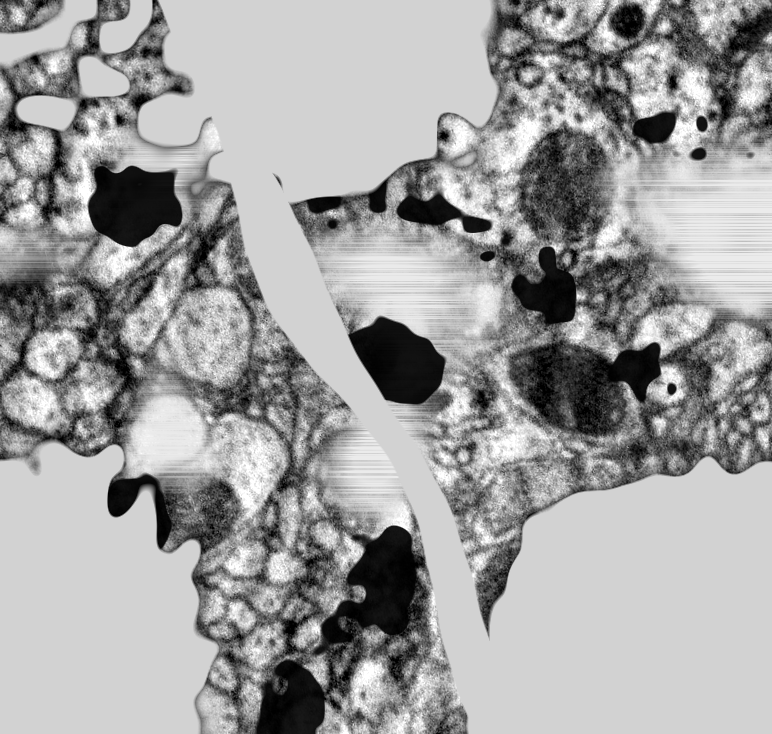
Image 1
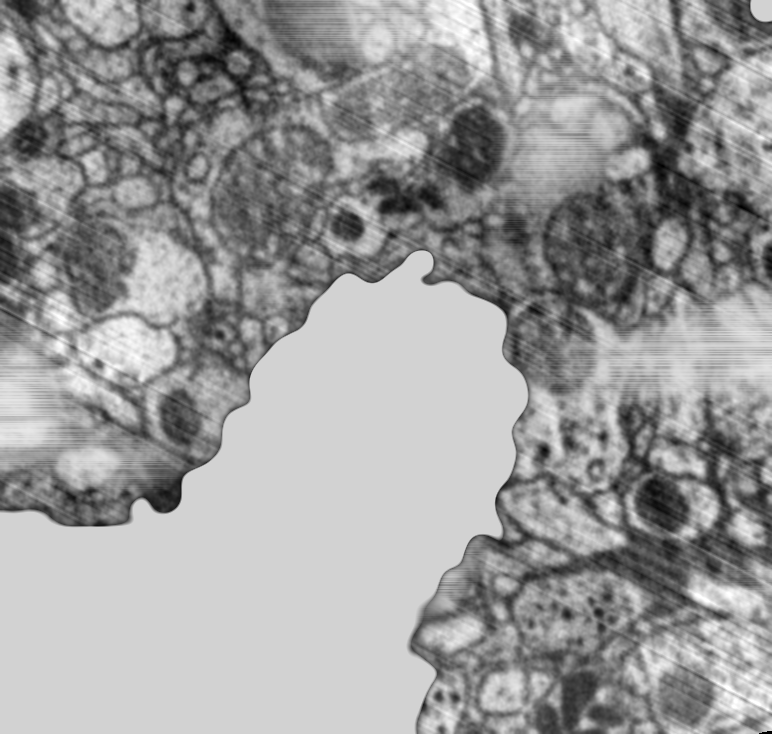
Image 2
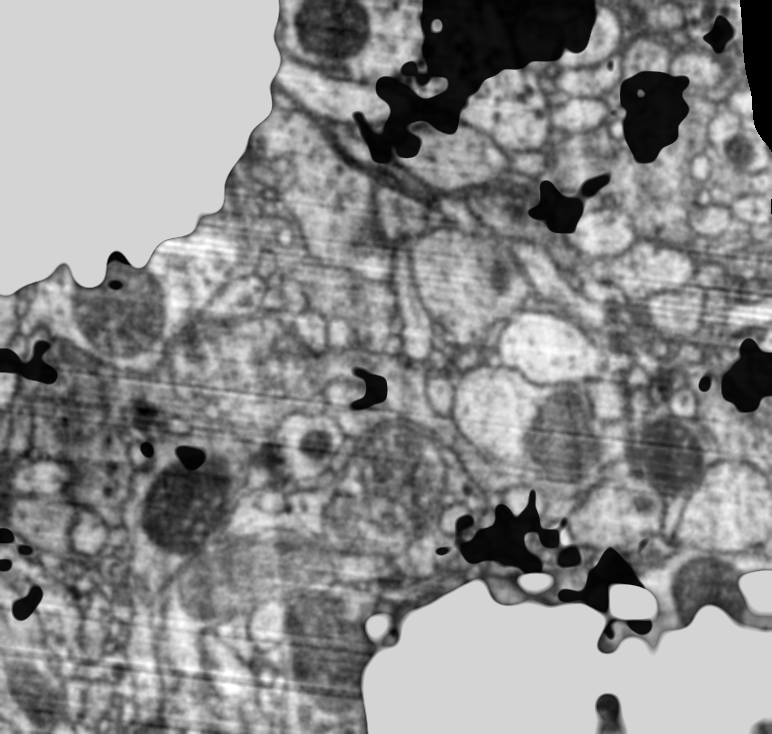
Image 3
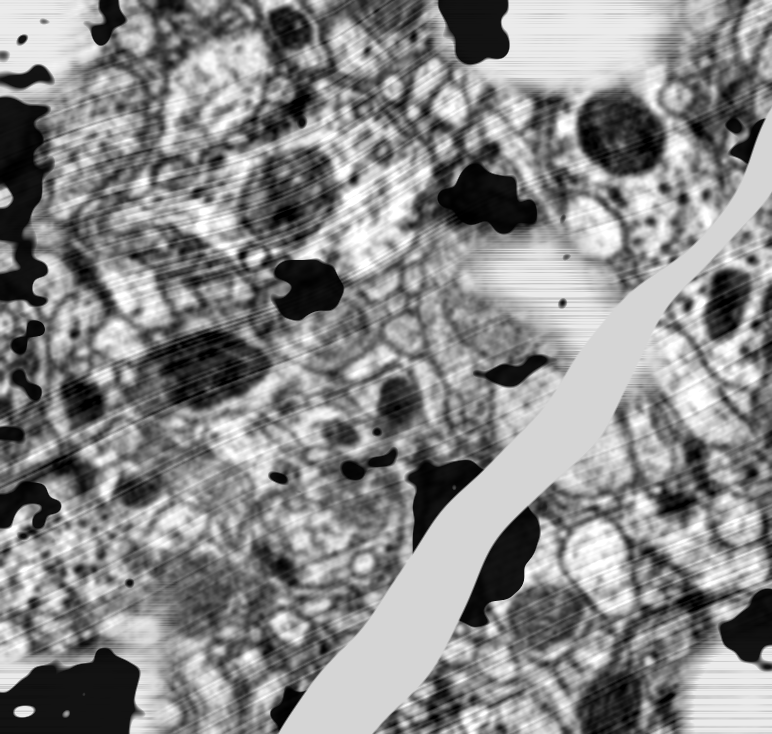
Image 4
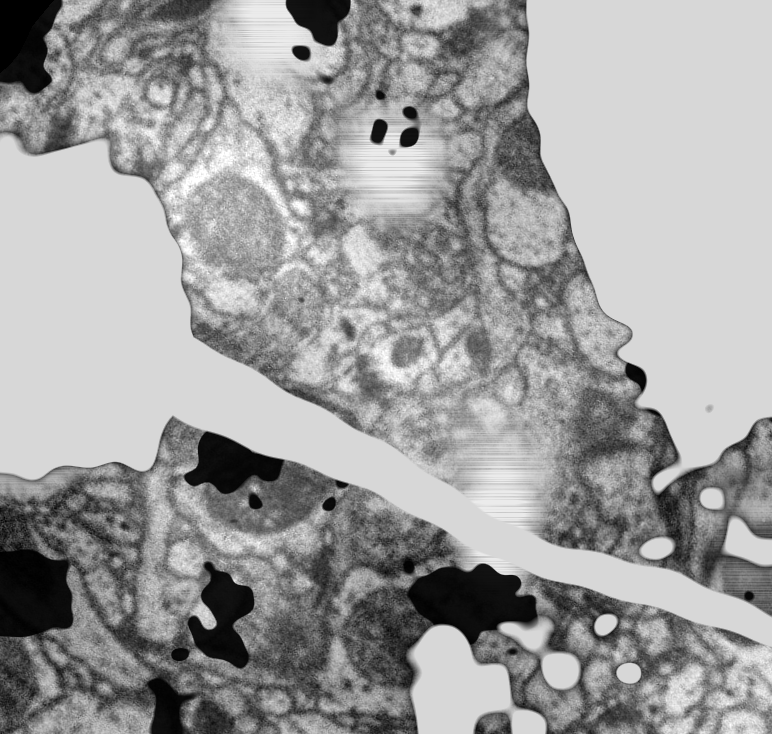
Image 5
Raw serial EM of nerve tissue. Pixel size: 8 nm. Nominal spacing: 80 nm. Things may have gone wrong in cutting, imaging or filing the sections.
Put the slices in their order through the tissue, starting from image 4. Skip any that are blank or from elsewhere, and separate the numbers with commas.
4, 1, 5, 3, 2

